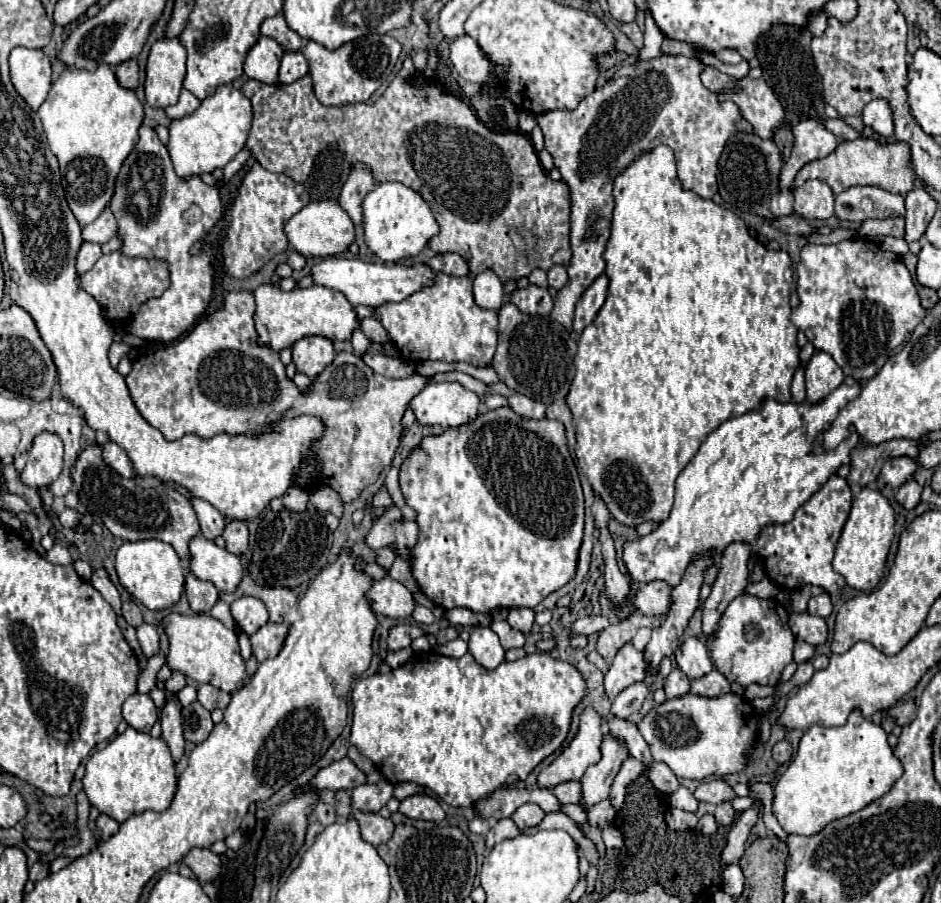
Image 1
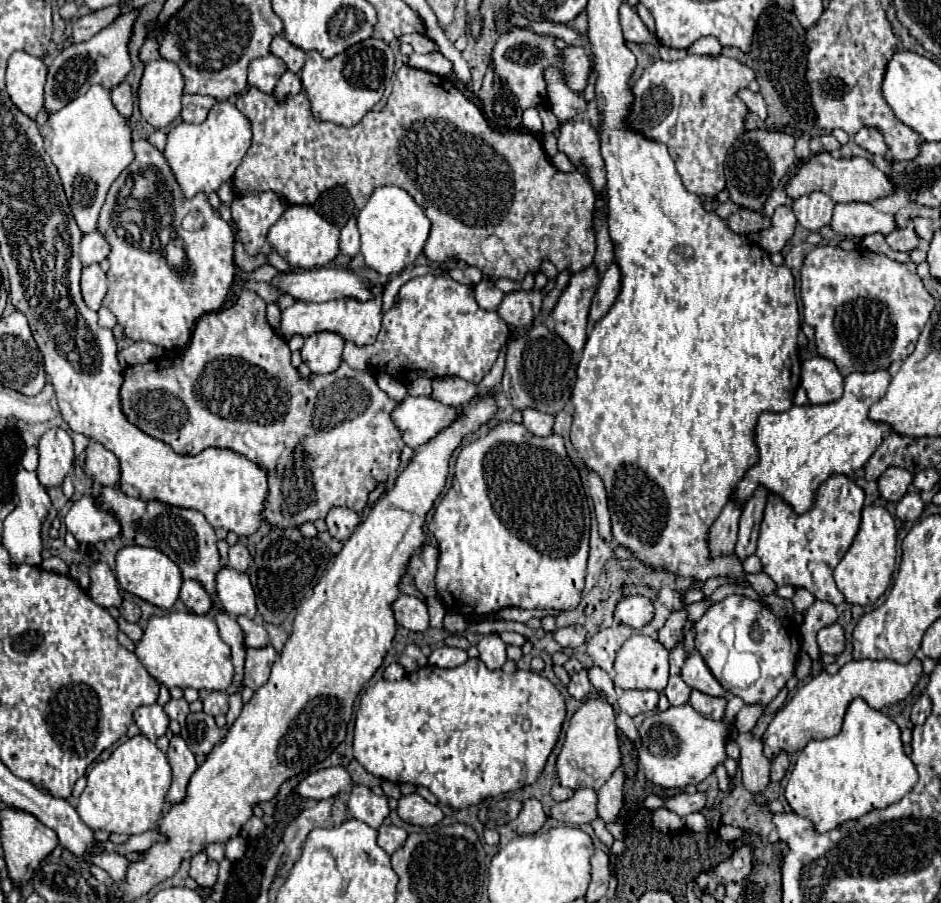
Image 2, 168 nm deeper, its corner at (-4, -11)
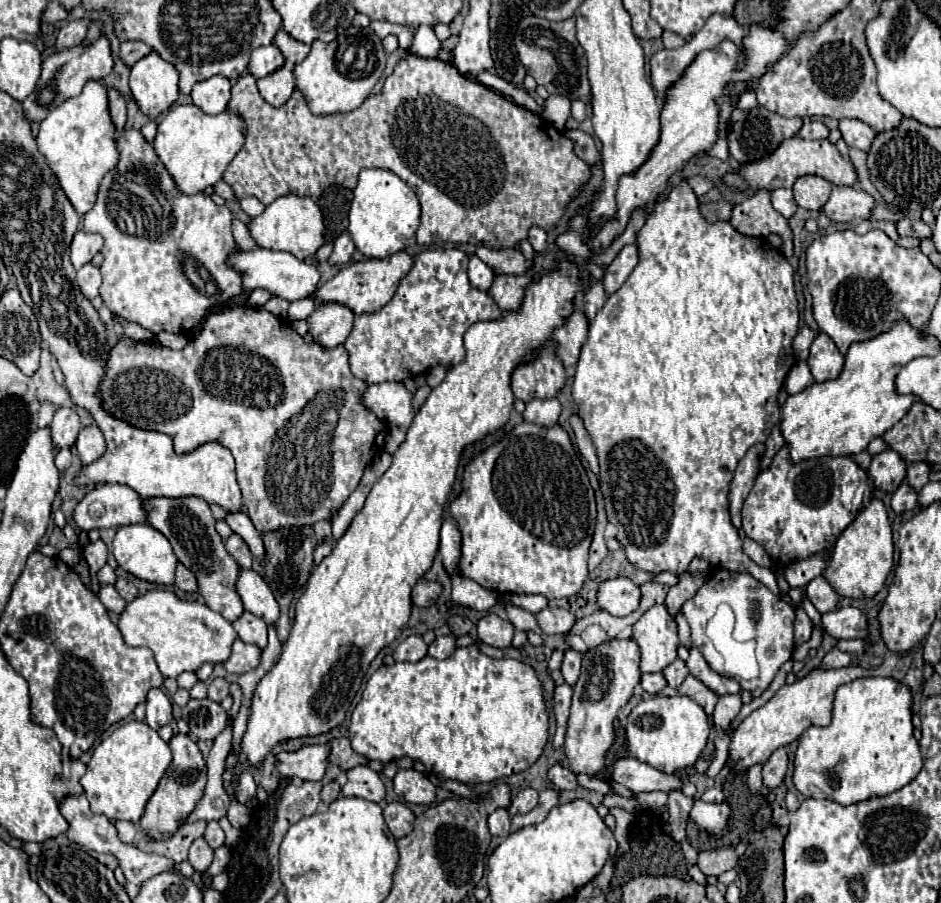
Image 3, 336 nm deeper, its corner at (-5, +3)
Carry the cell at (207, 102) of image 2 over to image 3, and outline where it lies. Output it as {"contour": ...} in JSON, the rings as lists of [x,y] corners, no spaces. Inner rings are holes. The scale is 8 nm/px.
{"contour":[[[212,76],[208,80],[196,82],[190,92],[192,104],[196,104],[206,114],[220,114],[230,100],[230,82],[224,76]]]}

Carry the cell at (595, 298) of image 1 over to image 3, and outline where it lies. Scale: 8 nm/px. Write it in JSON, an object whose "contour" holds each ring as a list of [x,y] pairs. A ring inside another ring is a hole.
{"contour":[[[628,244],[628,246],[624,246],[618,252],[618,256],[604,270],[604,280],[602,282],[604,282],[606,296],[614,294],[626,282],[626,278],[634,270],[636,262],[638,262],[638,248],[636,248],[636,244]]]}

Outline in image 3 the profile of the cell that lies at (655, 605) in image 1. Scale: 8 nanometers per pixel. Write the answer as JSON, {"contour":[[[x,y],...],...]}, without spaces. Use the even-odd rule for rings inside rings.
{"contour":[[[628,578],[606,580],[598,588],[598,606],[612,616],[628,616],[640,604],[640,586]]]}

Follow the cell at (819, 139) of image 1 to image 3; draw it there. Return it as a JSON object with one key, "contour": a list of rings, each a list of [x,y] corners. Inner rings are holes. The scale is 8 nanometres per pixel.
{"contour":[[[758,190],[752,198],[746,198],[744,202],[736,204],[732,210],[730,224],[740,230],[746,236],[762,236],[766,238],[768,234],[778,234],[782,236],[782,252],[786,258],[792,256],[792,230],[788,226],[788,220],[782,218],[770,202],[770,192],[768,190]]]}

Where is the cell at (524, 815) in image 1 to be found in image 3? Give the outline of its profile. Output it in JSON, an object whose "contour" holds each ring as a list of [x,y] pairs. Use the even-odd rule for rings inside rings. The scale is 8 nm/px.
{"contour":[[[522,788],[522,790],[516,794],[516,798],[514,798],[512,806],[510,806],[510,812],[526,814],[526,812],[530,812],[536,804],[538,804],[538,792],[536,792],[534,788]]]}

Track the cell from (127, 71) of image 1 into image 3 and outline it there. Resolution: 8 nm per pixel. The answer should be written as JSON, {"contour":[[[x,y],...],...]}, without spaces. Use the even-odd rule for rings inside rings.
{"contour":[[[116,88],[108,90],[108,104],[110,104],[110,114],[114,120],[114,126],[118,128],[118,132],[122,132],[124,124],[126,124],[126,100],[120,94],[120,90],[116,90]]]}

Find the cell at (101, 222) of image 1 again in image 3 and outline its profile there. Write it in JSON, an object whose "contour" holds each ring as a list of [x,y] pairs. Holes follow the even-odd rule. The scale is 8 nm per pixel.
{"contour":[[[78,230],[72,240],[72,264],[78,270],[86,262],[90,262],[104,246],[104,238],[100,234],[88,234],[84,230]]]}

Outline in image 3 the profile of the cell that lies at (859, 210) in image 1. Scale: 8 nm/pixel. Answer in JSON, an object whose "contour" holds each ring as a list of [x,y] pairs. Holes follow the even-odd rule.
{"contour":[[[834,186],[830,200],[824,204],[822,214],[832,222],[858,222],[872,216],[876,202],[858,186]]]}

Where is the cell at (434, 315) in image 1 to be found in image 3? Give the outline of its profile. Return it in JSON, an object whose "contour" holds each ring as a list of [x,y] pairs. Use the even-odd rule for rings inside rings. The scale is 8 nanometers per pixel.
{"contour":[[[440,248],[424,250],[414,256],[410,272],[400,280],[392,300],[374,314],[362,314],[354,318],[354,328],[346,338],[344,346],[350,354],[352,374],[366,380],[368,384],[386,382],[386,380],[404,380],[426,372],[432,366],[452,368],[466,358],[464,334],[476,322],[490,322],[504,318],[504,312],[496,306],[492,296],[484,290],[478,290],[468,280],[468,256],[458,248]]]}

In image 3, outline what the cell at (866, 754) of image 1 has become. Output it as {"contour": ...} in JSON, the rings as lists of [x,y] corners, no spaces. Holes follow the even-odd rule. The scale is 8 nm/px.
{"contour":[[[870,676],[840,686],[830,726],[810,726],[800,736],[794,756],[796,790],[806,798],[850,806],[874,796],[886,796],[912,782],[922,768],[922,754],[912,734],[910,704],[910,690],[892,678]]]}

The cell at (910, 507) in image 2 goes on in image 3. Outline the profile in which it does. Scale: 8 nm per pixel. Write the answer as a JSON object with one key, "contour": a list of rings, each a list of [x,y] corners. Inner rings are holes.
{"contour":[[[902,482],[900,488],[892,496],[892,502],[890,502],[892,510],[902,514],[906,510],[914,510],[916,504],[918,504],[918,492],[908,482]]]}

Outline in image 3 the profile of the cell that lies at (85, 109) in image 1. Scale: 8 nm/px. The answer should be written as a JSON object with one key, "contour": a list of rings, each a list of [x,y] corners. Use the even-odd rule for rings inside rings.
{"contour":[[[88,80],[82,94],[68,98],[40,122],[36,140],[76,212],[82,216],[92,210],[104,174],[116,168],[120,160],[118,132],[108,110],[106,86],[100,80]]]}

